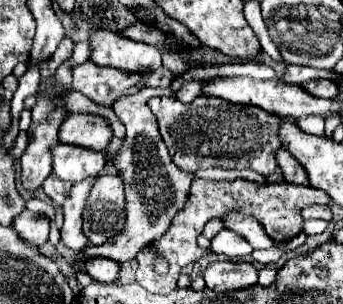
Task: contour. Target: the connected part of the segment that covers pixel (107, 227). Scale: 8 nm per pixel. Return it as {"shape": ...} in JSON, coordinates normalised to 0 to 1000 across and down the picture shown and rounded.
{"shape":[[[347,576],[277,589],[242,707],[242,760],[271,806],[341,773],[364,740],[364,609]]]}

